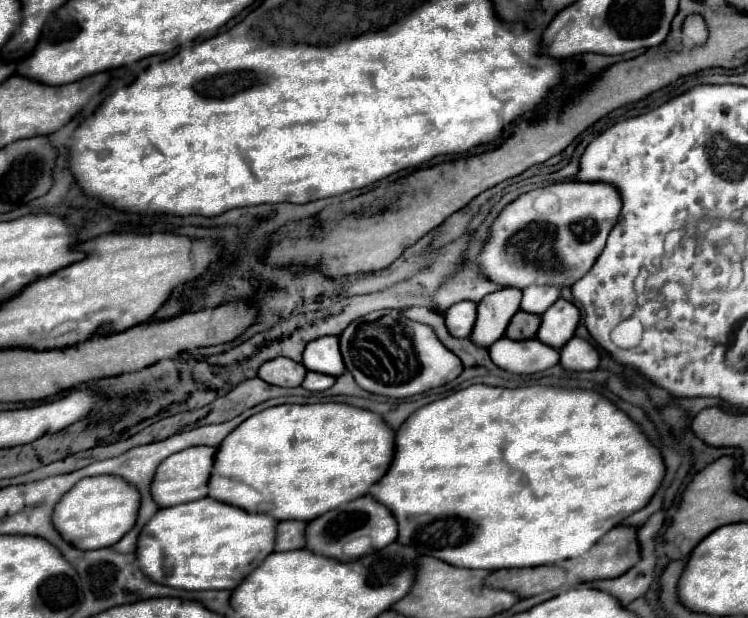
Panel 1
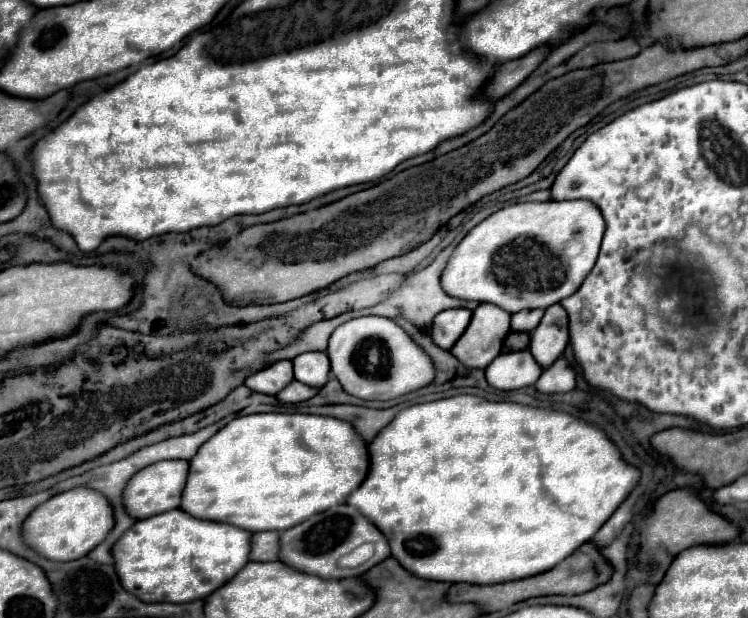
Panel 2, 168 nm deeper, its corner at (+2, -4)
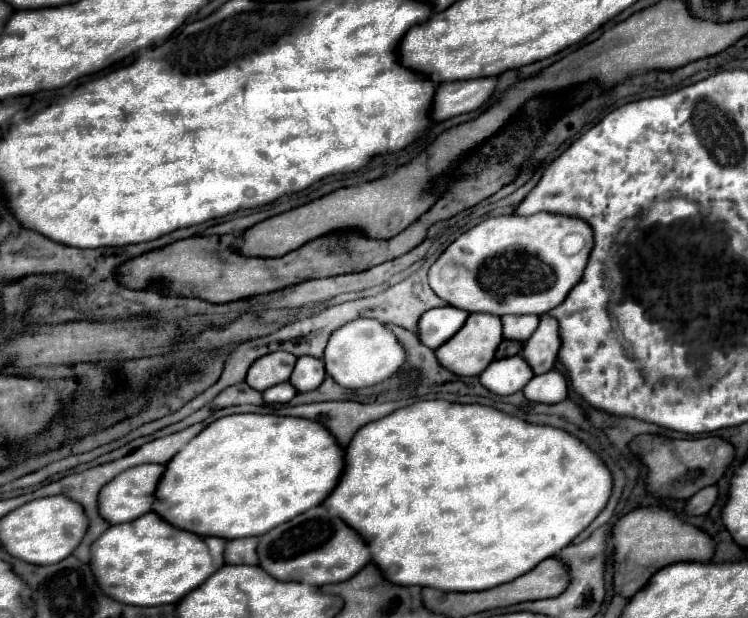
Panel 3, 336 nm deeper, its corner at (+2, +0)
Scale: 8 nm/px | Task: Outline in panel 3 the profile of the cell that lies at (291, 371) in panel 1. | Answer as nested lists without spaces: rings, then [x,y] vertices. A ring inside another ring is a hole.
[[[274,351],[270,355],[260,357],[250,369],[248,369],[248,377],[246,383],[256,389],[256,391],[264,391],[272,385],[284,383],[290,379],[292,369],[296,365],[296,357],[292,353],[286,351]]]

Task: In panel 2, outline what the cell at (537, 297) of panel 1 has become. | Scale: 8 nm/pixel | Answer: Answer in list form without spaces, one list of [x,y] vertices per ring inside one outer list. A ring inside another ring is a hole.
[[[524,309],[520,313],[512,315],[512,331],[526,331],[532,333],[536,325],[540,323],[540,317],[544,315],[542,309]]]

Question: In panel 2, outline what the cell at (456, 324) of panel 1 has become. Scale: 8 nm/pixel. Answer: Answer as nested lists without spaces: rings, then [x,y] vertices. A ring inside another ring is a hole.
[[[446,309],[434,317],[432,323],[432,339],[442,349],[450,349],[460,335],[466,331],[470,323],[472,311],[470,309]]]

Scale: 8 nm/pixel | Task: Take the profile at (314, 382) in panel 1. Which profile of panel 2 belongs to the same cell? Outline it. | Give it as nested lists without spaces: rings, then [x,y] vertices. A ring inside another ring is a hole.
[[[292,381],[288,387],[284,387],[276,397],[284,403],[300,403],[300,401],[306,401],[310,397],[314,397],[318,393],[316,387],[310,387],[310,385],[304,385],[300,381]]]

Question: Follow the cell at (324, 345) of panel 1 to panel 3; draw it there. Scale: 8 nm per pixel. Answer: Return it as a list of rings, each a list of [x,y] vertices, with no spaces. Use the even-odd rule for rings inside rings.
[[[300,357],[294,373],[290,375],[290,385],[298,391],[298,393],[308,393],[312,389],[316,389],[326,377],[326,369],[322,359],[316,357]]]

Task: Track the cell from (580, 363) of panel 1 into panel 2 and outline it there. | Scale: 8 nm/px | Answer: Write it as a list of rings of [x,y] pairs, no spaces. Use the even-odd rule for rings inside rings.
[[[556,359],[536,381],[538,391],[542,393],[566,393],[576,387],[576,371],[570,367],[568,359]]]

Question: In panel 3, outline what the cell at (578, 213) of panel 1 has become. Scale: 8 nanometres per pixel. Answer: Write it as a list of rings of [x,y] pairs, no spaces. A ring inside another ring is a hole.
[[[536,213],[530,217],[502,215],[490,217],[480,225],[460,235],[446,251],[436,259],[428,271],[428,283],[432,291],[456,309],[468,313],[490,315],[544,315],[564,301],[570,289],[582,279],[592,249],[592,229],[580,219],[562,215]]]

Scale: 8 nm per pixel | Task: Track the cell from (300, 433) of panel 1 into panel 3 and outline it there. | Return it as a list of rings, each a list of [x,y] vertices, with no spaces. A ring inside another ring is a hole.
[[[228,415],[212,421],[168,461],[154,493],[152,511],[168,525],[196,535],[240,539],[260,537],[276,525],[320,505],[336,487],[344,469],[344,449],[318,421],[278,415]]]

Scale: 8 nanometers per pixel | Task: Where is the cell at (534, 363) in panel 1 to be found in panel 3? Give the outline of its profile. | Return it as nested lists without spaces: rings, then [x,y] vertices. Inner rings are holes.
[[[514,355],[500,361],[492,361],[488,369],[484,369],[484,373],[480,375],[480,383],[488,391],[504,397],[504,395],[512,395],[520,391],[532,377],[534,373],[524,361],[524,357]]]

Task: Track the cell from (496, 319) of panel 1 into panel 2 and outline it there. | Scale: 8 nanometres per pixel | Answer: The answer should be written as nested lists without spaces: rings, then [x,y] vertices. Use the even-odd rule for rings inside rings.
[[[480,303],[468,329],[452,347],[452,355],[466,367],[488,367],[492,357],[500,353],[504,337],[510,333],[510,313],[492,303]]]

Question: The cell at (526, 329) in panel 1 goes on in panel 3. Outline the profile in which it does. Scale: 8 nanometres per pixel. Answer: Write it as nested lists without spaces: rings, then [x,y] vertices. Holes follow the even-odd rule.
[[[502,341],[498,351],[496,351],[496,359],[512,357],[512,355],[518,355],[520,351],[522,351],[522,343],[518,343],[518,341]]]

